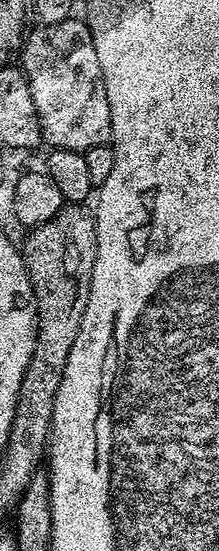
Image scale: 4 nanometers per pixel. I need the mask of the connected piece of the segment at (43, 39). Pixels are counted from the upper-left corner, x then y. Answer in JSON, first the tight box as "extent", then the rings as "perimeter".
{"extent":[19,16,112,150],"perimeter":[[[69,16],[66,20],[48,25],[37,25],[27,31],[19,51],[19,65],[30,84],[30,97],[34,100],[40,132],[45,143],[57,150],[79,150],[95,146],[107,146],[112,140],[110,128],[110,100],[106,100],[106,84],[102,80],[102,64],[98,64],[98,52],[94,52],[94,40],[87,21]]]}

